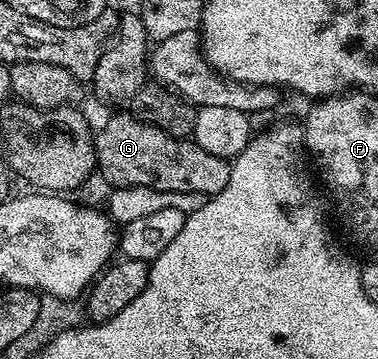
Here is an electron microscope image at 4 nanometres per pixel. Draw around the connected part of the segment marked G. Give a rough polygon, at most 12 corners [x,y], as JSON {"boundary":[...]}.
{"boundary":[[127,112],[93,136],[111,188],[205,198],[231,173]]}

